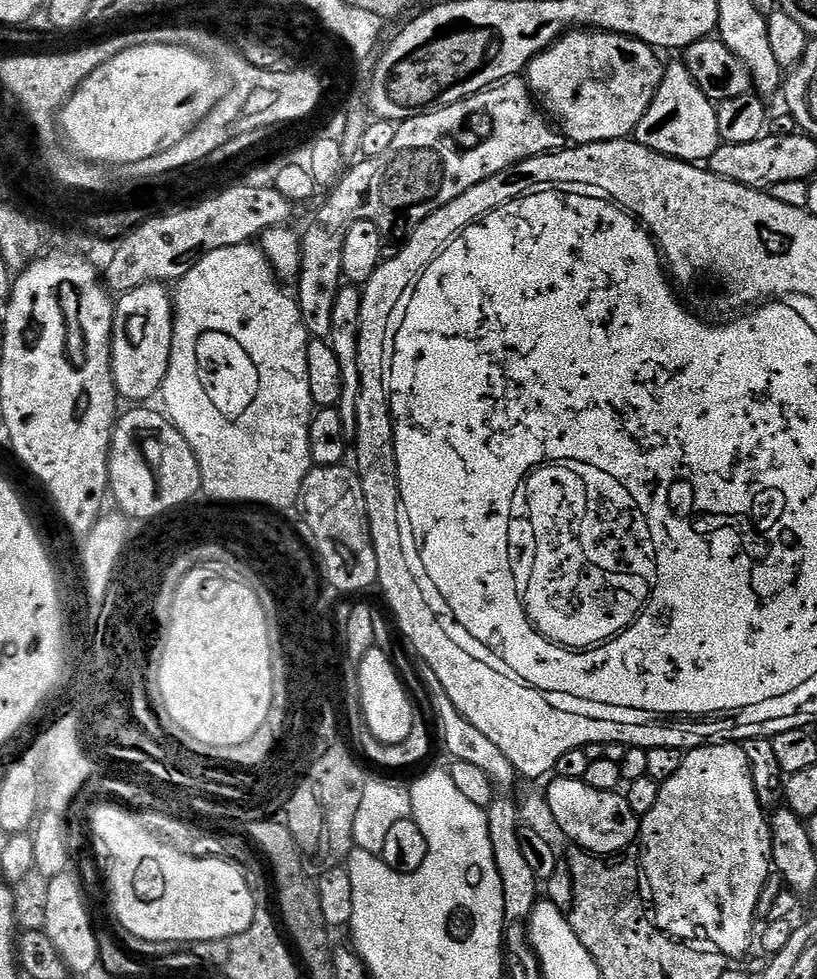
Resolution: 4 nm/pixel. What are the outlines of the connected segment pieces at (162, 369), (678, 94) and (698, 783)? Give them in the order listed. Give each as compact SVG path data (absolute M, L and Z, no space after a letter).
M163 283L130 289L115 301L116 317L112 323L112 377L117 393L128 402L148 402L164 387L172 349L174 296Z
M683 62L669 63L665 67L658 94L654 94L650 110L646 110L642 122L638 122L634 138L642 146L660 152L663 156L689 162L707 162L714 150L720 148L722 141L718 134L716 104L708 100L706 94L702 94Z
M739 743L706 744L700 748L689 748L685 751L682 766L676 771L674 778L661 783L658 802L654 802L654 806L640 822L638 859L642 865L642 876L646 881L647 891L650 893L650 908L654 913L656 927L661 928L667 936L671 936L674 940L699 942L701 945L711 946L715 951L729 958L746 955L748 947L754 944L754 933L758 928L756 911L763 887L766 886L769 876L773 875L774 872L772 867L772 835L768 829L768 821L766 809L760 805L760 799L754 790L754 778L750 774L750 762L746 762L746 754Z

